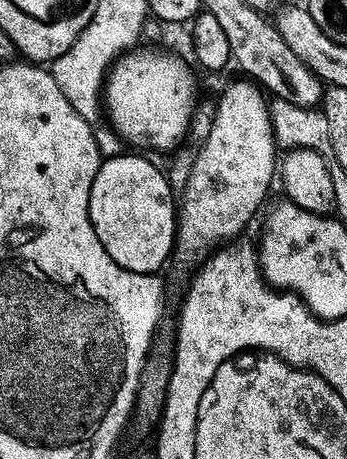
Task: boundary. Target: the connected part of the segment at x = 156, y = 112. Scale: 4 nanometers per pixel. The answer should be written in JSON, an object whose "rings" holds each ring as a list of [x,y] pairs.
{"rings":[[[143,47],[123,53],[111,65],[101,100],[106,115],[107,112],[111,115],[111,124],[121,139],[136,144],[139,150],[156,148],[159,152],[170,153],[183,144],[183,135],[195,112],[195,76],[181,57]]]}

